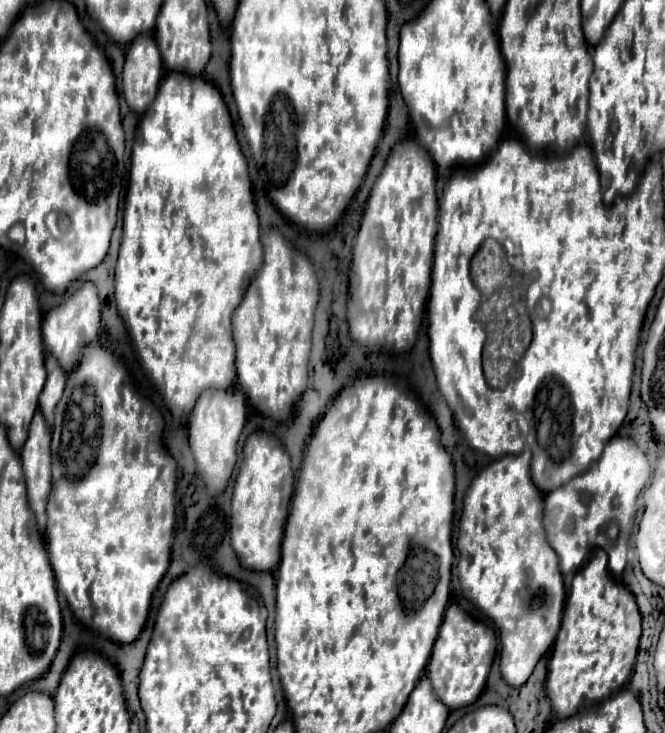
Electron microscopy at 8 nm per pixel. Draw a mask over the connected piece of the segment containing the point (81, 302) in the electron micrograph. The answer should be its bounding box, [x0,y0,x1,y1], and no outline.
[43,281,101,373]

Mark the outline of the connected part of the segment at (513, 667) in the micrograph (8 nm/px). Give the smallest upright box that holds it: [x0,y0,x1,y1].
[457,451,565,687]

